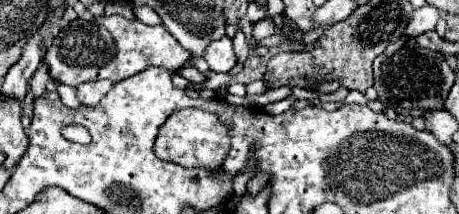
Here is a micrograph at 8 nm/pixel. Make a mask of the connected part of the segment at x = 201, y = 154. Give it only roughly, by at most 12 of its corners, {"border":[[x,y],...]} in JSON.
{"border":[[188,107],[160,127],[154,153],[184,167],[222,165],[228,129]]}

